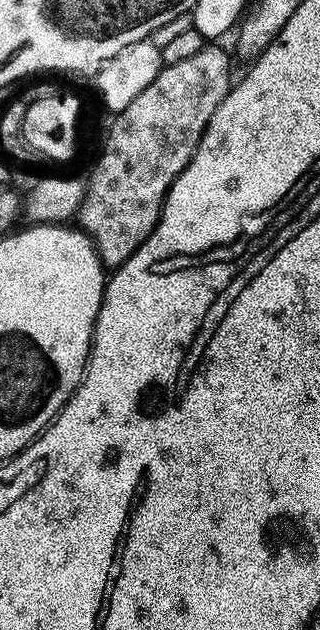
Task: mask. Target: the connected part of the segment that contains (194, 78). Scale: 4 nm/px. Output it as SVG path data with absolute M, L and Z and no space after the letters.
M204 44L203 49L189 59L182 59L181 62L172 65L163 65L153 83L145 87L133 99L133 103L115 117L116 121L111 125L111 134L103 145L99 166L96 167L92 179L89 179L87 197L77 214L78 224L91 238L99 258L108 270L114 271L124 265L155 229L163 210L163 200L167 198L171 185L178 180L195 157L215 112L233 88L233 76L231 77L230 73L233 57L228 50L227 54L219 45L221 44Z

